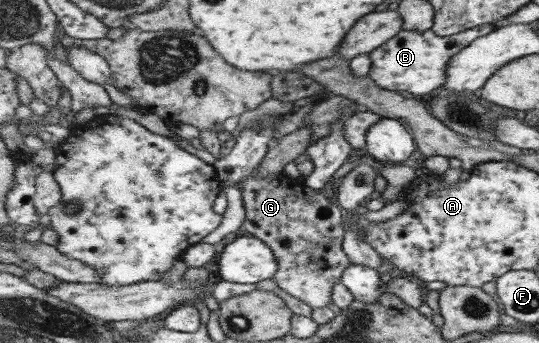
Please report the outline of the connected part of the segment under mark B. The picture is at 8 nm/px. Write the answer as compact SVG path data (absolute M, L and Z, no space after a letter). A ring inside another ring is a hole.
M492 23L482 24L479 27L468 28L468 30L445 37L436 35L430 29L420 32L398 31L394 38L371 52L372 70L369 74L380 87L389 91L402 92L402 90L406 90L414 95L432 93L432 90L436 90L444 84L444 80L447 80L447 72L444 71L446 62L452 56L458 55L459 50L468 46L472 40L484 36L494 29Z

